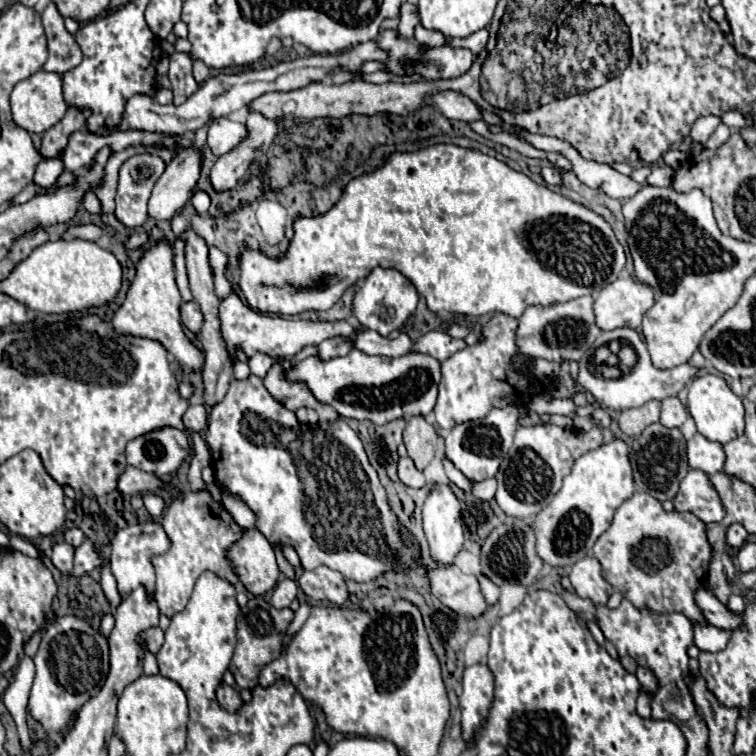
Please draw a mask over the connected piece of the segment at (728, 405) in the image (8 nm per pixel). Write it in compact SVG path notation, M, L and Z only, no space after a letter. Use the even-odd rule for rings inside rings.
M698 376L688 390L688 410L696 422L696 428L708 440L726 444L744 432L744 406L742 400L728 388L720 376Z

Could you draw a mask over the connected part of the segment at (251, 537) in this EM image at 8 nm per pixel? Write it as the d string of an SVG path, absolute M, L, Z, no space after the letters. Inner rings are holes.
M242 528L242 536L228 548L230 568L238 580L254 596L272 590L278 582L278 564L268 540L250 528Z

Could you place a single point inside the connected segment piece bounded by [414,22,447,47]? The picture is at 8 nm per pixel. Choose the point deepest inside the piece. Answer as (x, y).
(431, 38)

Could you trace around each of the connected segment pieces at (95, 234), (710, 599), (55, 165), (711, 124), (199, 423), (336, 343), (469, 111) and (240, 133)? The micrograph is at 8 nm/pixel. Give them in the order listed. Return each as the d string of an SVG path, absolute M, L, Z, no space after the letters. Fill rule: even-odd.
M84 224L84 226L74 226L70 228L62 238L82 238L82 240L98 240L102 236L102 230L94 224Z
M698 588L694 592L694 600L708 624L726 630L732 630L736 628L736 624L740 624L740 614L732 614L708 588Z
M48 158L36 166L36 174L32 182L42 188L50 188L56 184L62 172L64 172L64 162L60 158Z
M704 116L704 118L698 118L692 126L692 132L690 132L690 138L696 140L696 142L706 142L710 138L710 134L716 130L716 126L720 124L720 118L718 116Z
M202 404L198 406L188 406L186 414L182 416L182 422L188 430L194 430L194 432L202 432L206 428L206 410Z
M330 338L330 340L320 342L316 348L318 348L316 356L318 356L322 362L326 362L326 360L330 360L330 358L344 356L344 354L350 352L348 344L344 344L344 340L336 340L336 338Z
M442 90L442 92L436 92L436 96L432 94L428 98L428 102L432 106L436 106L446 118L450 120L464 120L464 122L470 122L470 120L482 120L480 116L480 110L478 106L464 94L456 92L456 90Z
M216 118L208 128L208 146L214 156L230 152L244 138L244 124L230 118Z

